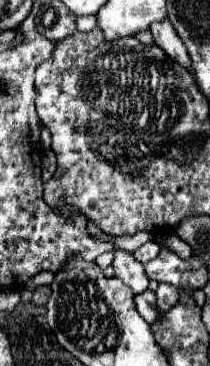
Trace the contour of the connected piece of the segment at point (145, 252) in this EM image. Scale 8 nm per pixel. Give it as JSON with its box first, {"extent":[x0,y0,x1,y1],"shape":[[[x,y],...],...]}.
{"extent":[134,241,160,265],"shape":[[[148,241],[146,245],[142,245],[142,247],[134,253],[134,259],[138,259],[138,261],[144,265],[144,263],[152,261],[152,259],[158,255],[158,251],[160,251],[158,243],[156,243],[156,241]]]}

